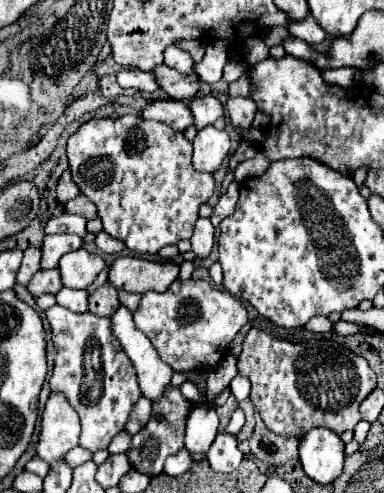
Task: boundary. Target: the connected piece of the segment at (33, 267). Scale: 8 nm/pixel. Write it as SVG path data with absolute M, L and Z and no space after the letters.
M28 248L24 250L24 258L22 258L22 266L18 270L16 282L20 286L28 286L30 278L40 270L40 248Z

